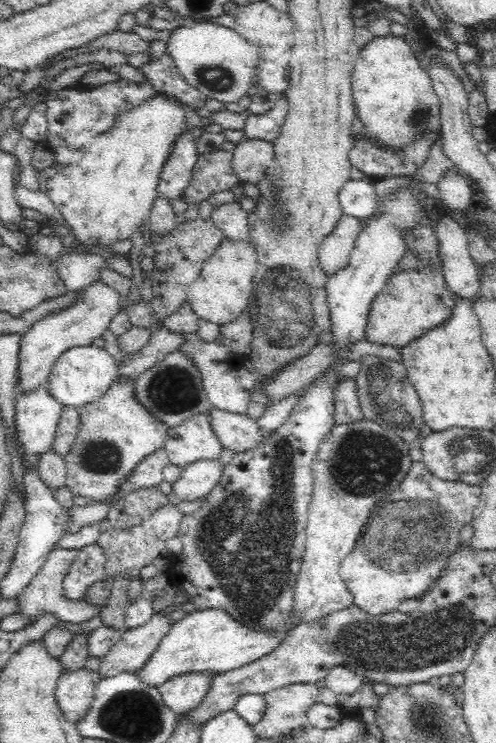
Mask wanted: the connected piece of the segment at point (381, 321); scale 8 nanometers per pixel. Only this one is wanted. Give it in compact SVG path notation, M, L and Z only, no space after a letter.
M418 262L416 270L394 273L390 276L374 300L372 300L368 322L365 329L365 339L372 344L396 346L399 349L408 346L410 342L424 336L430 330L440 326L452 316L456 296L447 288L441 267L430 267L428 263Z

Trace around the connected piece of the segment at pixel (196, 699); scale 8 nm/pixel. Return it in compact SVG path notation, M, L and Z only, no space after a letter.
M188 672L180 676L172 676L157 689L164 704L178 716L186 715L195 709L204 695L210 690L212 674L205 672Z

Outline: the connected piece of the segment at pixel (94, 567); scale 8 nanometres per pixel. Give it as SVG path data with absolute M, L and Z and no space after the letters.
M99 544L80 548L62 582L62 593L70 600L82 600L86 589L105 576L105 554Z

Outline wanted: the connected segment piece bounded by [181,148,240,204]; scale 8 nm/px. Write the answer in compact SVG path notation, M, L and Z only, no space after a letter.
M223 148L199 154L192 169L192 178L181 199L188 204L199 204L215 192L230 191L240 184L231 167L232 157L232 153Z

